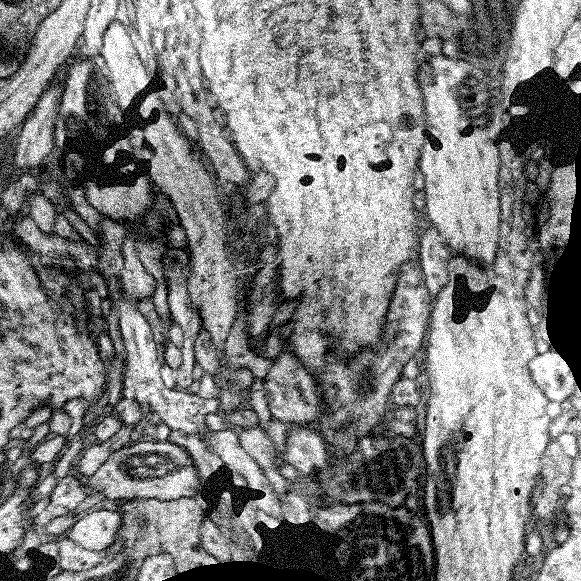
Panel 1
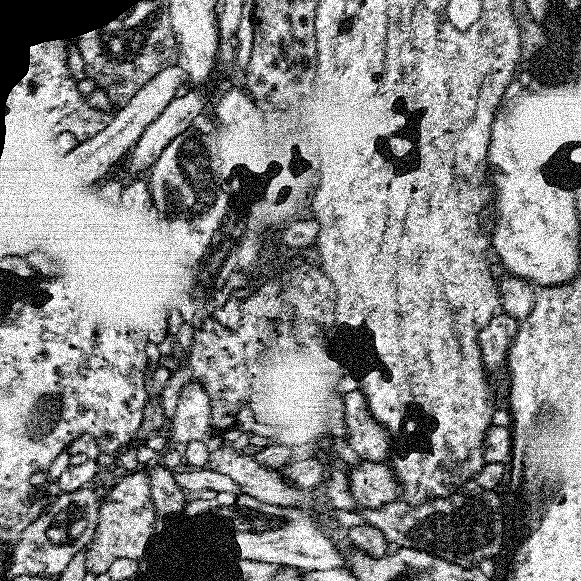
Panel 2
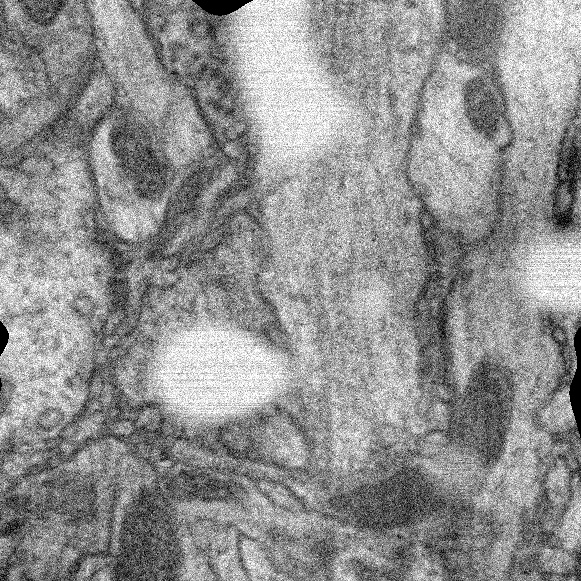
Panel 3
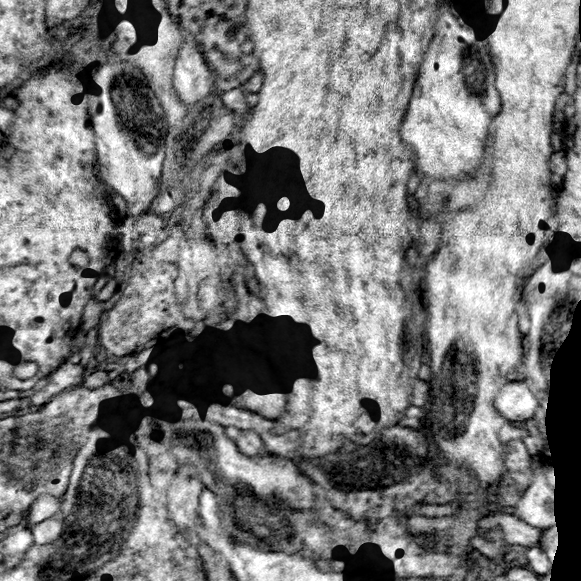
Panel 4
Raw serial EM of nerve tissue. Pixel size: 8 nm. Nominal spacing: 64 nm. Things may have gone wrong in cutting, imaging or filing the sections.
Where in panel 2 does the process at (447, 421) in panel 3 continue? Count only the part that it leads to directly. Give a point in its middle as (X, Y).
(496, 445)

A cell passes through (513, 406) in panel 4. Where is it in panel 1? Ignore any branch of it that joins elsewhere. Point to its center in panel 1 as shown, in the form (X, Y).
(555, 372)

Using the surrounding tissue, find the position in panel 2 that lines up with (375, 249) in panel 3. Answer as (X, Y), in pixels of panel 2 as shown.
(439, 286)

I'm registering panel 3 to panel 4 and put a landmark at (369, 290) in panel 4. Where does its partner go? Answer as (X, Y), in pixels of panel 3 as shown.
(387, 322)

